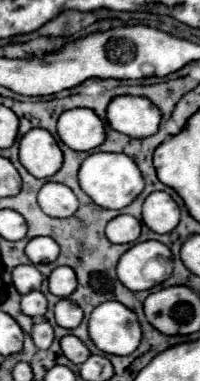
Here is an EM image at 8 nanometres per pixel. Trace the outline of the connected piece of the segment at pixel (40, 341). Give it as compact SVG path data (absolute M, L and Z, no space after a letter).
M36 318L30 336L32 336L36 348L48 348L52 344L52 340L54 340L54 330L44 318Z

